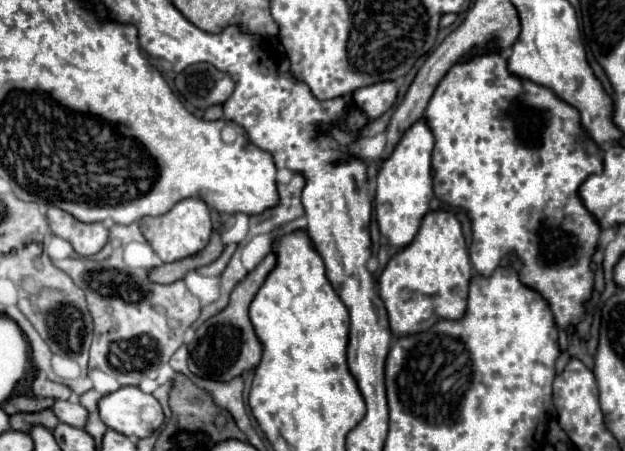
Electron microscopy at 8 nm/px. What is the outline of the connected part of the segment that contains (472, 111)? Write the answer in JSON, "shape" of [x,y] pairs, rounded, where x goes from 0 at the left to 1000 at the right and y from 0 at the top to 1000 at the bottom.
{"shape":[[[770,120],[770,129],[754,129],[750,137],[738,137],[731,146],[725,146],[712,173],[702,182],[693,217],[686,222],[686,235],[680,244],[680,271],[686,279],[686,288],[696,302],[696,328],[693,328],[693,426],[696,435],[712,448],[715,457],[731,457],[731,461],[744,461],[747,479],[754,488],[754,514],[757,514],[757,532],[750,545],[750,572],[760,590],[760,603],[770,612],[786,612],[789,599],[798,590],[802,572],[824,563],[837,594],[830,599],[830,621],[862,647],[875,674],[878,687],[885,692],[888,705],[888,723],[894,732],[910,732],[914,723],[923,723],[933,701],[936,701],[936,674],[949,652],[949,599],[946,599],[946,576],[949,563],[955,554],[955,537],[958,537],[958,519],[962,519],[962,501],[958,492],[949,483],[949,475],[936,461],[930,435],[926,435],[926,412],[939,399],[939,390],[946,390],[949,381],[962,381],[965,377],[965,341],[962,341],[962,324],[949,315],[949,306],[933,288],[930,279],[930,257],[926,244],[917,239],[914,231],[907,231],[904,222],[898,222],[885,200],[856,186],[850,177],[830,173],[824,164],[818,164],[811,155],[811,133],[802,120]]]}

